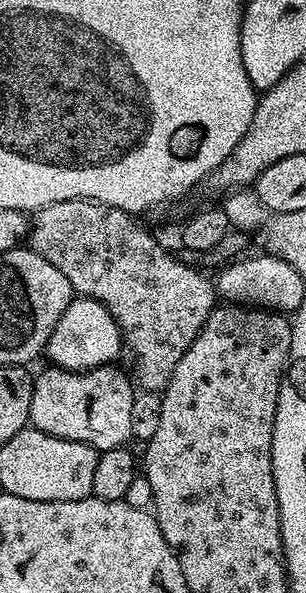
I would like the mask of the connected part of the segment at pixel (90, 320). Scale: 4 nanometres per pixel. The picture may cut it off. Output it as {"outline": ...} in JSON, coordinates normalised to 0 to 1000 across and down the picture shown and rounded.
{"outline":[[[281,503],[235,504],[232,514],[199,530],[173,563],[154,572],[147,600],[186,621],[229,627],[288,627],[294,621],[333,621],[379,612],[389,592],[405,592],[402,565],[389,560],[369,530],[330,509]]]}

